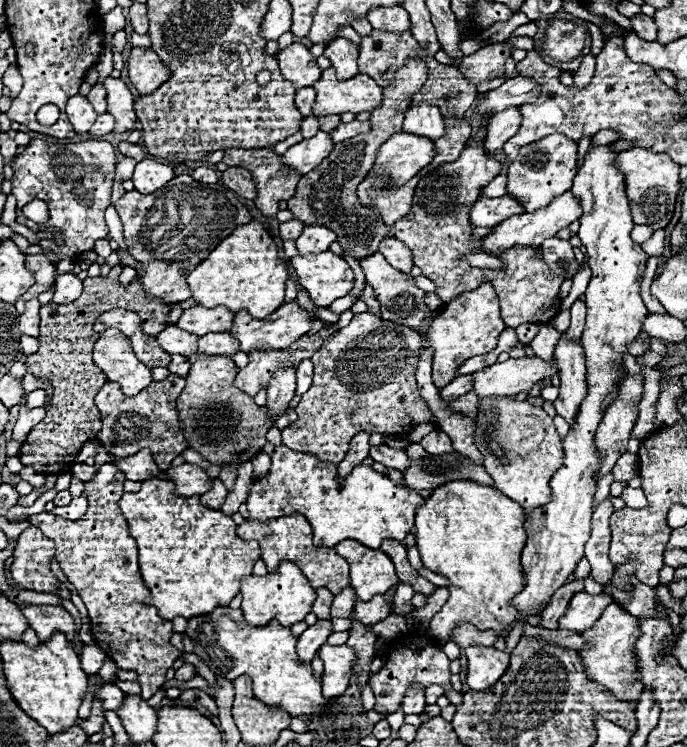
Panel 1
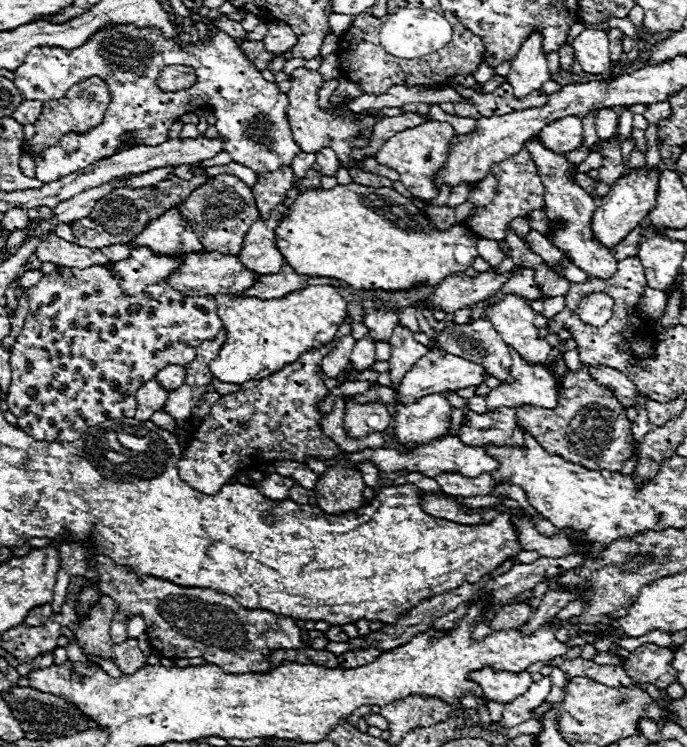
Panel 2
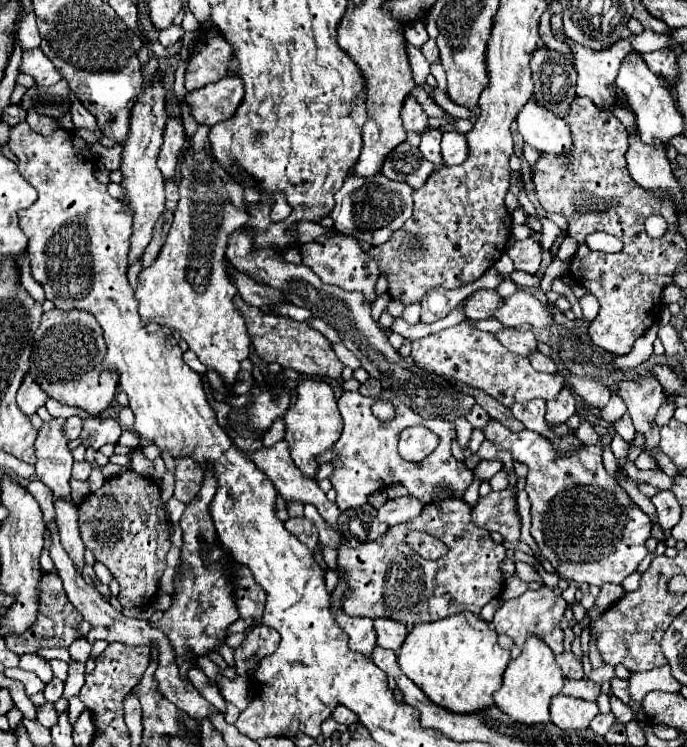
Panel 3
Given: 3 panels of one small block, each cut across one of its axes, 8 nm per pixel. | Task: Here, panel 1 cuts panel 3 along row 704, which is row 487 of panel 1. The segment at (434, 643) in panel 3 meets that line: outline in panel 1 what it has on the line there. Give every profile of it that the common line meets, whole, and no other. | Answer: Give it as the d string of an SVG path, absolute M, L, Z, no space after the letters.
M456 480L444 486L438 486L434 494L424 502L424 506L418 508L414 536L418 540L416 546L420 550L420 558L428 570L442 574L450 580L450 586L448 586L450 598L430 622L430 630L436 640L448 642L452 630L460 622L470 622L478 630L494 630L496 636L506 640L506 636L502 636L504 628L508 628L514 620L520 618L518 616L520 612L512 608L512 598L522 592L524 580L526 580L522 564L520 564L520 554L526 544L524 520L526 520L526 514L520 504L500 494L496 488L480 486L468 480Z

